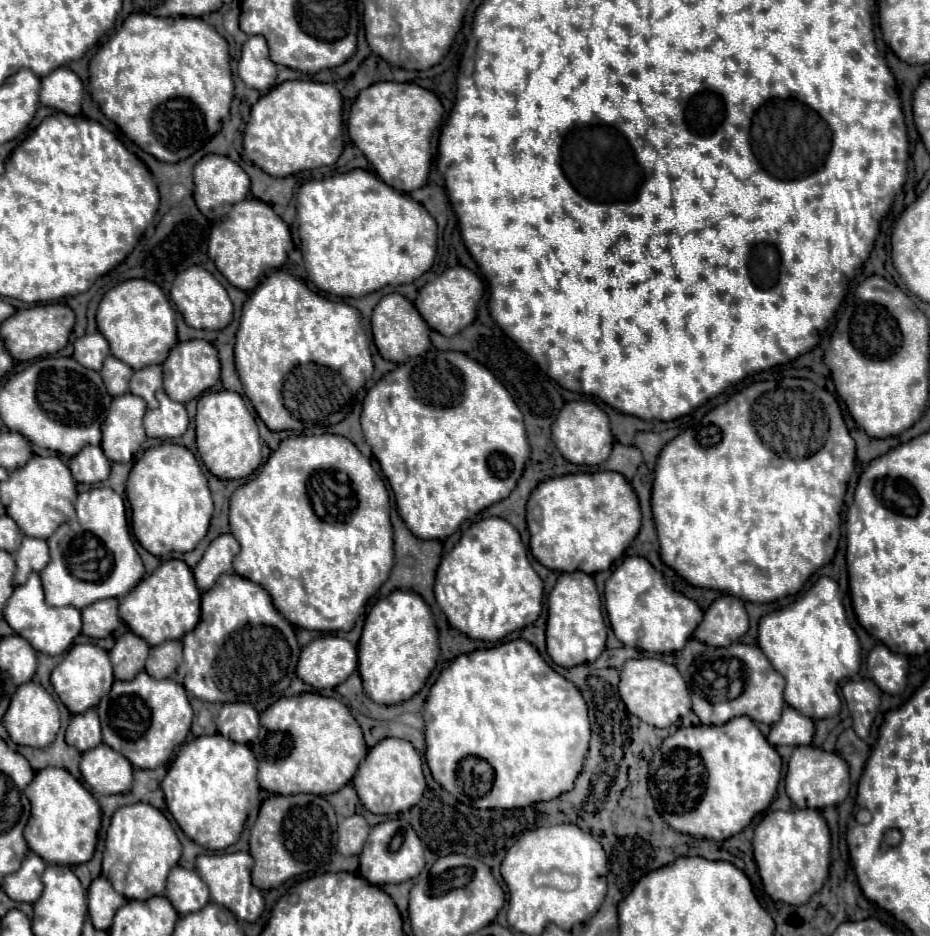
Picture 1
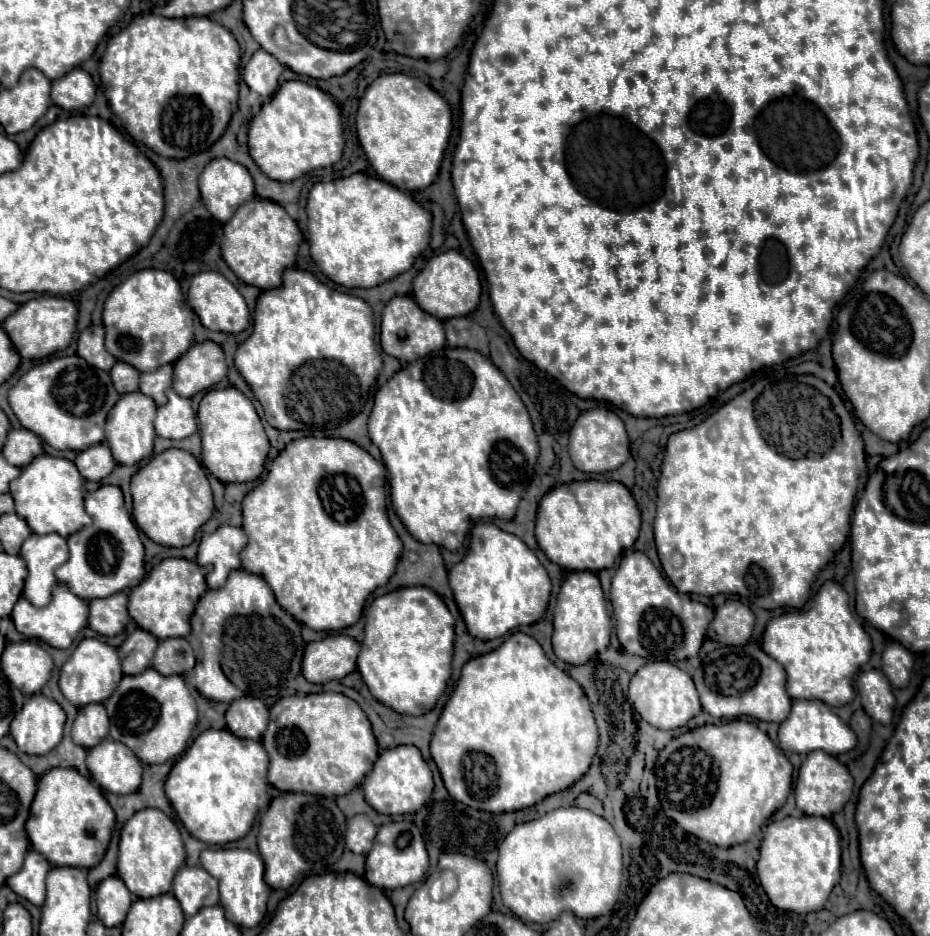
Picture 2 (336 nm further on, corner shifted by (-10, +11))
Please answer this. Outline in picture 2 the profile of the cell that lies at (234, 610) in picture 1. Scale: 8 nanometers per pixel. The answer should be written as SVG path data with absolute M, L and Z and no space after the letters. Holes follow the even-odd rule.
M244 569L232 571L222 589L208 589L200 597L192 615L192 633L186 639L196 657L190 680L210 701L230 703L252 695L258 699L267 697L265 704L270 708L277 699L268 695L276 695L300 675L304 655L300 623L276 603L262 577Z

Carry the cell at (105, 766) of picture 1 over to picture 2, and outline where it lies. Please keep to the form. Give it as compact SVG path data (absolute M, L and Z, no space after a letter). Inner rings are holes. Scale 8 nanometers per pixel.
M104 739L100 745L92 747L88 751L86 765L96 785L110 793L128 795L140 787L142 763L126 745L120 745L118 741Z

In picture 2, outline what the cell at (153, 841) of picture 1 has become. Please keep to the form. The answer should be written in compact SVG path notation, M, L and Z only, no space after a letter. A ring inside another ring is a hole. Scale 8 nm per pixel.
M142 809L126 821L120 833L118 851L118 877L126 883L130 893L148 899L170 891L172 877L184 865L184 843L176 823L166 817L160 809Z

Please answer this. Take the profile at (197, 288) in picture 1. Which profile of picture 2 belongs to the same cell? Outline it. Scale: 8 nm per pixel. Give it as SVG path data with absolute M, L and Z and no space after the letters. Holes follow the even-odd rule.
M202 271L194 275L188 291L188 303L194 313L200 317L200 323L210 331L224 331L224 333L240 333L250 323L250 311L244 297L238 289L218 271Z

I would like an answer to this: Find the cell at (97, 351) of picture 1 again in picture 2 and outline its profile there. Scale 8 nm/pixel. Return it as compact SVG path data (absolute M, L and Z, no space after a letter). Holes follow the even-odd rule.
M86 327L80 331L78 337L78 357L84 357L90 365L96 365L98 369L110 371L116 359L106 351L104 347L104 327Z

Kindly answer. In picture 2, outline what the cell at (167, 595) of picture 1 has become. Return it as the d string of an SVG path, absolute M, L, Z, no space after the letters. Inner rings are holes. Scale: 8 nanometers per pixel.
M164 559L158 563L132 591L128 613L140 629L152 633L156 639L186 637L190 633L190 617L200 595L206 591L204 569L188 559Z

